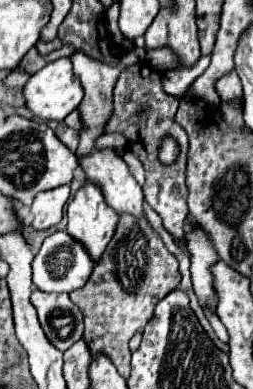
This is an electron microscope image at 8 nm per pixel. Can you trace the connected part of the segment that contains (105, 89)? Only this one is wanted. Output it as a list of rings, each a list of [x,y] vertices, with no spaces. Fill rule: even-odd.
[[[135,47],[135,49],[129,51],[129,53],[125,53],[125,55],[123,55],[123,63],[117,63],[117,65],[107,65],[107,63],[95,61],[95,59],[91,59],[89,55],[81,53],[81,51],[77,51],[77,53],[71,57],[71,61],[73,61],[73,71],[77,73],[77,77],[81,79],[83,89],[85,89],[85,97],[83,97],[83,101],[81,101],[81,105],[79,105],[79,115],[81,115],[83,127],[81,127],[81,131],[79,131],[79,145],[75,152],[78,160],[91,153],[93,147],[95,147],[95,139],[105,133],[105,125],[107,125],[107,121],[111,119],[111,111],[113,111],[113,87],[115,87],[115,83],[117,83],[119,73],[121,73],[125,67],[129,67],[129,65],[141,61],[141,59],[145,59],[145,51],[139,49],[139,47]]]

